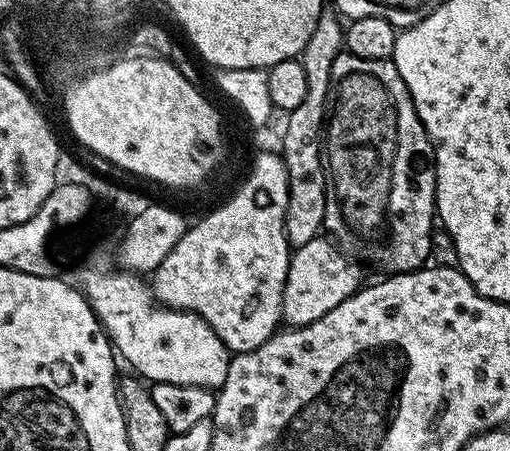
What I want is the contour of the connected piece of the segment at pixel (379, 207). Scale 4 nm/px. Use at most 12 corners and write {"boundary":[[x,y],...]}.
{"boundary":[[392,59],[331,65],[324,230],[426,266],[437,166]]}

